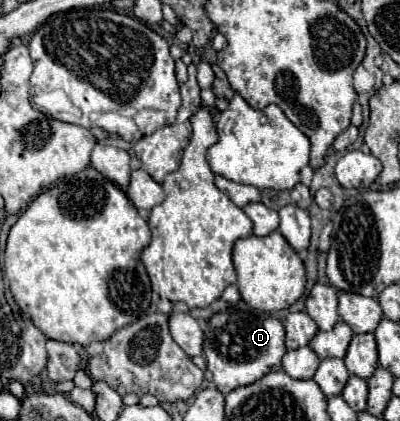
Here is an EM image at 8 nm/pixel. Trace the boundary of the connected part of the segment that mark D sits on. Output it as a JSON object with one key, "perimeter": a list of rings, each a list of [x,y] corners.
{"perimeter":[[[229,306],[203,324],[203,334],[203,354],[207,358],[207,370],[211,372],[211,384],[221,394],[253,384],[271,370],[281,370],[281,358],[287,352],[285,330],[275,316],[253,314]]]}

